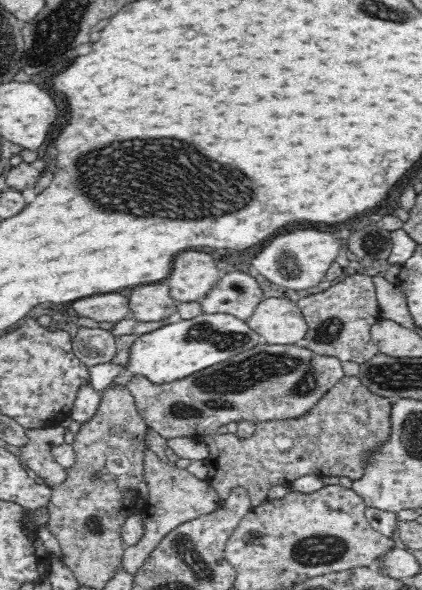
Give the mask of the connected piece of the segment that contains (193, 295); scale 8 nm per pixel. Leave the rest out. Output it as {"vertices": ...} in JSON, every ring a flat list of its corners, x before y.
{"vertices":[[182,252,176,256,172,276,164,280,171,297,178,303,199,301,206,296,221,279,216,262,206,252]]}

